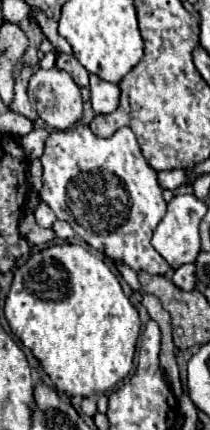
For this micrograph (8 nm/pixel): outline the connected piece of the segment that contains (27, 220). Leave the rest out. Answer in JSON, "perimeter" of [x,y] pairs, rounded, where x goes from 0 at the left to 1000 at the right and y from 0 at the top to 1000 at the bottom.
{"perimeter":[[[152,491],[114,495],[114,505],[95,514],[95,542],[133,556],[143,570],[190,570],[190,565],[219,565],[219,560],[243,560],[271,551],[248,533],[210,533],[162,514]]]}

